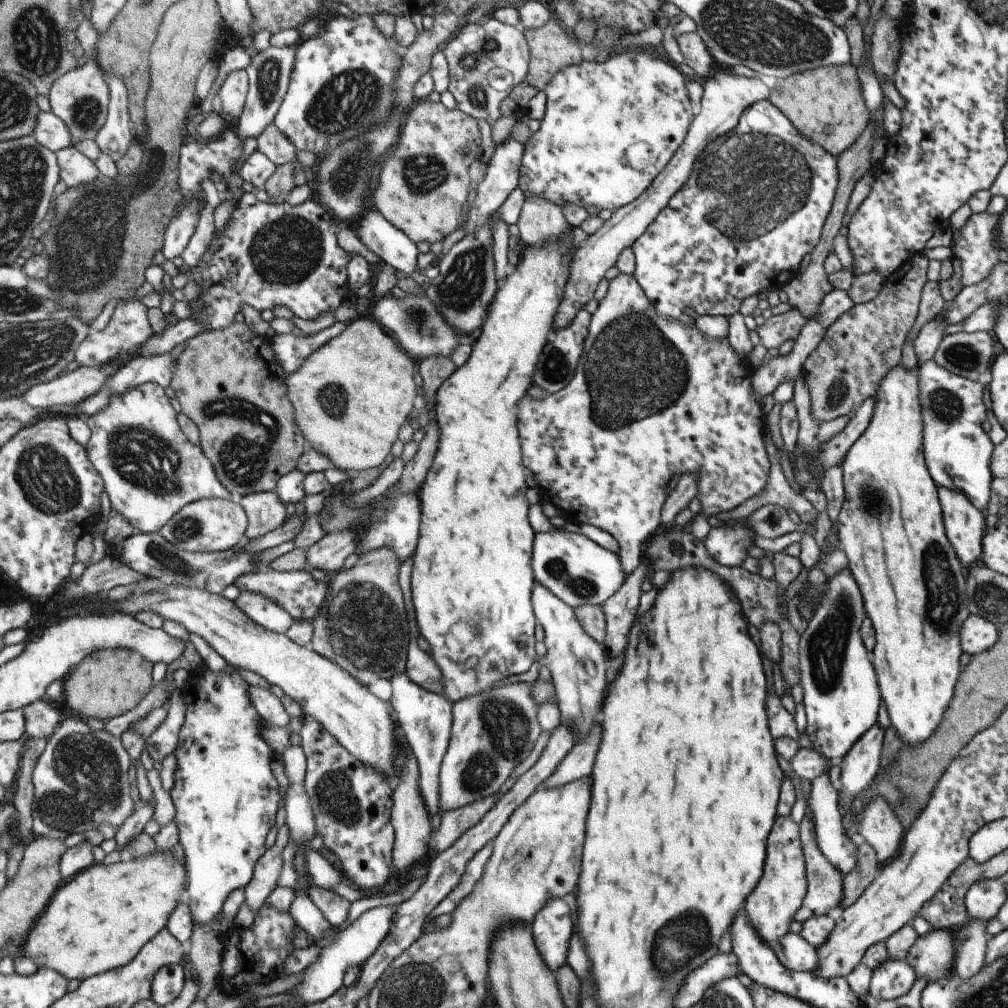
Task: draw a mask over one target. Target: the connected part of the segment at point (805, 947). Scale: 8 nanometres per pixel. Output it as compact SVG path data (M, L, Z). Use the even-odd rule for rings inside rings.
M789 932L777 942L771 943L770 947L784 968L807 972L817 970L817 950L799 934Z

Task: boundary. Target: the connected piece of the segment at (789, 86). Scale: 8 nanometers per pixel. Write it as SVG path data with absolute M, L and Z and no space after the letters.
M851 63L822 66L777 79L768 102L807 140L837 157L849 148L867 126L867 108L861 98L859 78Z

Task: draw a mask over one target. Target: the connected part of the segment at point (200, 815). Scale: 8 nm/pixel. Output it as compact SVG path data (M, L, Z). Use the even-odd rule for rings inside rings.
M230 665L219 673L200 667L191 673L187 684L181 688L187 704L186 722L179 734L174 785L170 794L177 811L180 845L188 873L186 897L193 924L201 926L213 924L229 894L251 883L259 860L268 851L265 846L267 836L277 824L281 792L279 782L273 776L273 748L261 736L262 717L251 704L249 688L249 682Z

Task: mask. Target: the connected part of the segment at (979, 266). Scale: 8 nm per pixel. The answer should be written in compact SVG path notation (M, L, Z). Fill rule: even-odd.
M983 212L971 214L966 220L952 255L952 258L961 260L961 286L984 279L991 267L1003 257L996 243L992 242L998 216Z

